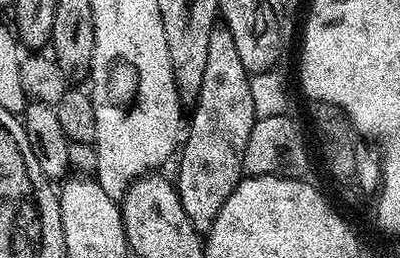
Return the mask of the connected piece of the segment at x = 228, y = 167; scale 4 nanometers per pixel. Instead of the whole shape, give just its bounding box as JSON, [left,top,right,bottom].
[175,28,255,231]

